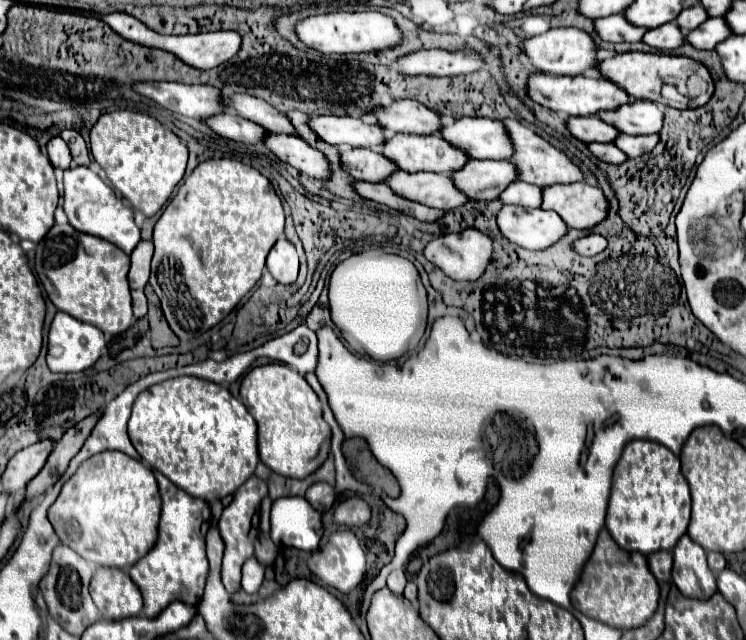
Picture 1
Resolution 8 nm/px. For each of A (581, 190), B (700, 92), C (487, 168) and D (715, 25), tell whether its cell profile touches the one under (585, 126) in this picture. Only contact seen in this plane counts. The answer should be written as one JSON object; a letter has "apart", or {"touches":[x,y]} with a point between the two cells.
{"A":"apart","B":"apart","C":"apart","D":"apart"}

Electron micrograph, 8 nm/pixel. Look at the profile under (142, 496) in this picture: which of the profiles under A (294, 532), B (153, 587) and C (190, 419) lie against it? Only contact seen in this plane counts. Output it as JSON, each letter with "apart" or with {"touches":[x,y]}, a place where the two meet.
{"A":"apart","B":{"touches":[158,522]},"C":{"touches":[146,464]}}

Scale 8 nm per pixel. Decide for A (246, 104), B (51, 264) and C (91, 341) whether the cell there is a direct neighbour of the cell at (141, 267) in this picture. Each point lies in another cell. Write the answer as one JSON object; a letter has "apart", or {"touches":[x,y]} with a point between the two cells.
{"A":"apart","B":{"touches":[127,273]},"C":"apart"}

